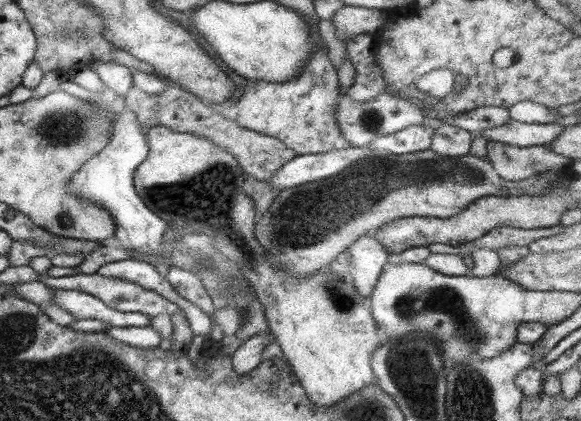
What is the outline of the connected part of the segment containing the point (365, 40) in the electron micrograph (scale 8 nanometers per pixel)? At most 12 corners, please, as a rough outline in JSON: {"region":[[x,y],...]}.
{"region":[[371,35],[345,40],[354,82],[345,95],[366,102],[387,90]]}

